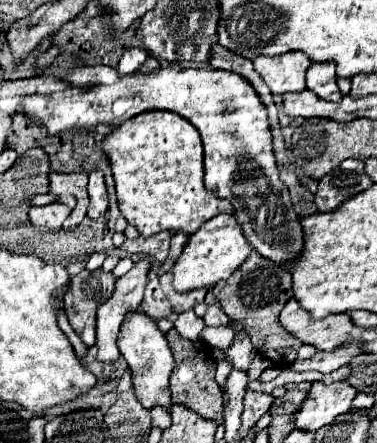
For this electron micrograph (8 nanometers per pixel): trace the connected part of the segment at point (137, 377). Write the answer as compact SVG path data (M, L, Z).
M144 312L128 314L128 318L120 330L118 348L132 370L132 382L134 382L134 392L136 392L138 402L148 410L154 406L170 410L172 398L170 398L170 390L168 390L168 378L174 370L174 358L172 358L168 340L158 330L156 322L150 316L146 316Z

